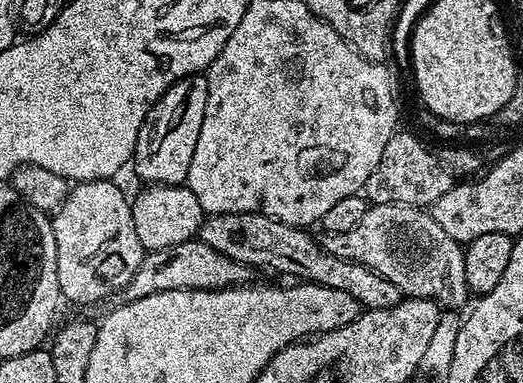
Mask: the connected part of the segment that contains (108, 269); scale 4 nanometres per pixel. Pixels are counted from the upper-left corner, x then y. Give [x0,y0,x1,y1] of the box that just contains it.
[52,179,146,304]

